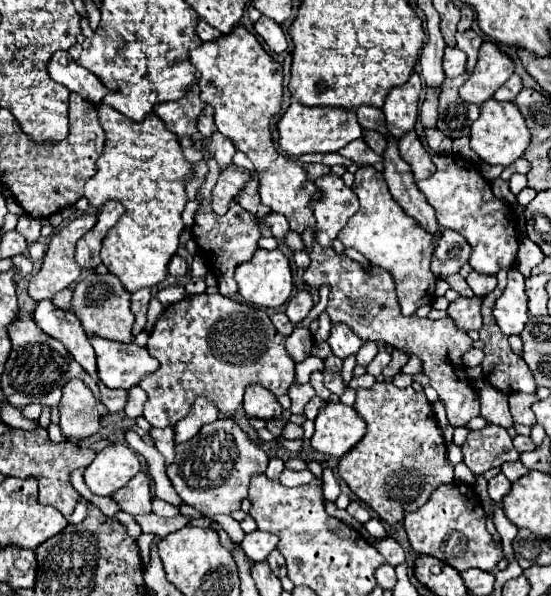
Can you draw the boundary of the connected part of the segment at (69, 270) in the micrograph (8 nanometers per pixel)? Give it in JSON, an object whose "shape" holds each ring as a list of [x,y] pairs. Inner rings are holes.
{"shape":[[[82,215],[82,217],[74,219],[74,221],[70,221],[68,225],[64,225],[62,229],[58,229],[58,231],[52,235],[52,239],[50,239],[50,243],[48,243],[48,251],[46,251],[46,255],[44,255],[42,269],[30,279],[30,285],[28,285],[28,295],[30,295],[34,301],[52,299],[58,291],[70,287],[70,285],[78,279],[78,275],[80,275],[82,269],[80,269],[80,265],[78,265],[76,259],[74,259],[76,241],[78,241],[84,233],[88,233],[88,231],[94,227],[94,223],[96,223],[96,215]]]}

